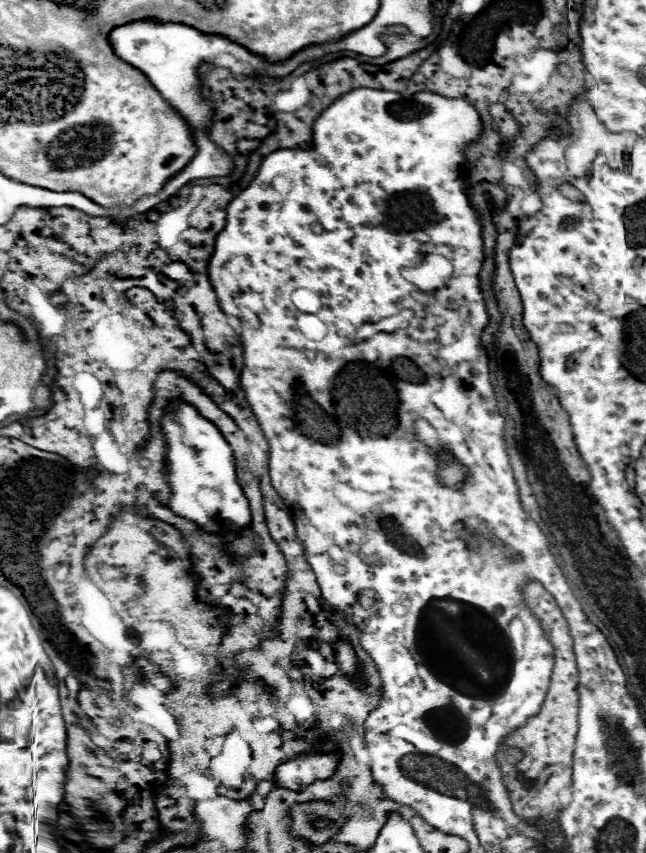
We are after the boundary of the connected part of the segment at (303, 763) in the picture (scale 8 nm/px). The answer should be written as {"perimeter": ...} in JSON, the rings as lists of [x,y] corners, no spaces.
{"perimeter":[[[300,755],[276,769],[276,785],[300,791],[314,779],[328,779],[336,769],[336,755]]]}

